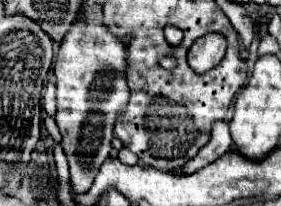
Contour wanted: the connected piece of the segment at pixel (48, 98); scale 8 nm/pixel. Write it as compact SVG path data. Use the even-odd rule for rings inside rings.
M47 83L44 88L42 109L46 110L46 114L48 114L48 116L54 116L54 114L56 114L56 86L53 83Z

